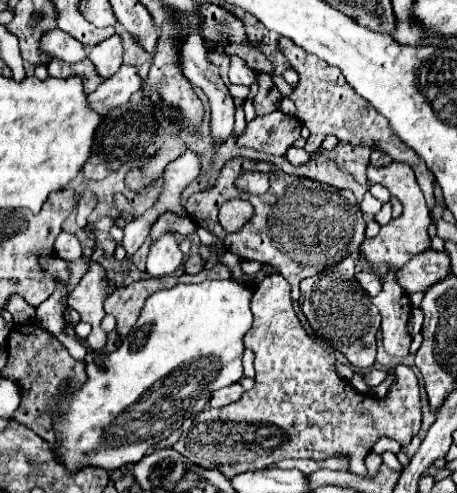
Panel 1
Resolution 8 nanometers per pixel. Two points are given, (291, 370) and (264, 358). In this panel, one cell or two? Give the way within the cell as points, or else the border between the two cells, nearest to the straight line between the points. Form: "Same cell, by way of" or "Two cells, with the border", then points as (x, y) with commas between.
Same cell, by way of (291, 354)

